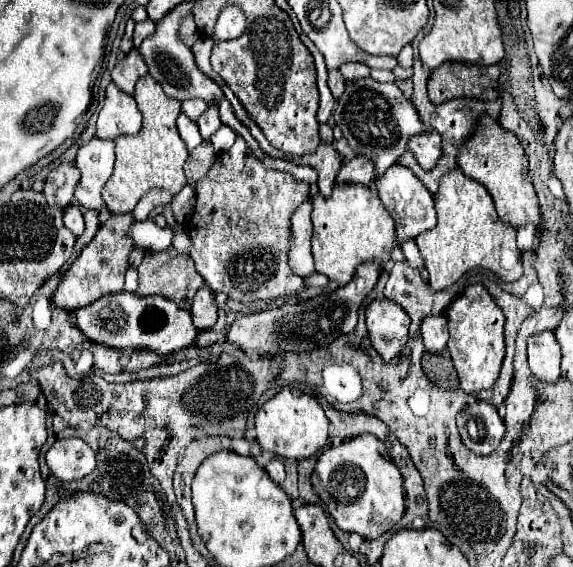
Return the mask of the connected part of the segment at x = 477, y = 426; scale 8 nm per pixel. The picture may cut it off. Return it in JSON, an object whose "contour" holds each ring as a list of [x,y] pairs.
{"contour":[[[484,400],[464,406],[456,416],[456,426],[462,442],[482,456],[494,452],[504,436],[504,422],[498,416],[498,408],[492,408],[492,404]]]}

